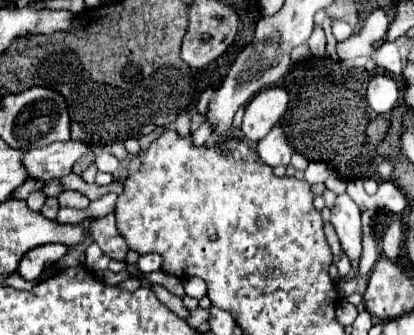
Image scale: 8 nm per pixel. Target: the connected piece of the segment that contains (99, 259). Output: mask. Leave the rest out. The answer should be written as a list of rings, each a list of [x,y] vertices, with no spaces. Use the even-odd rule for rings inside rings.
[[[92,243],[88,249],[86,249],[86,267],[92,269],[92,271],[104,271],[104,269],[110,269],[114,273],[120,273],[120,271],[126,271],[126,261],[114,261],[110,257],[106,257],[100,247],[96,243]]]

